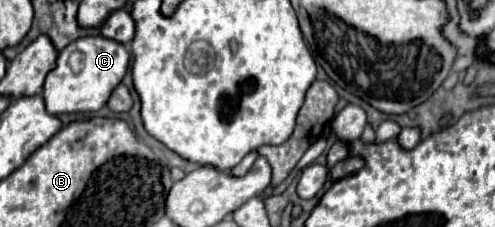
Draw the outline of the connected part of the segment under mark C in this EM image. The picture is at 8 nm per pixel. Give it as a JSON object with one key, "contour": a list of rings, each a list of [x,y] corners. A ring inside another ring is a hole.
{"contour":[[[82,37],[80,41],[74,41],[68,45],[68,49],[62,49],[56,59],[56,67],[48,71],[46,81],[44,81],[44,103],[46,111],[52,115],[62,115],[62,113],[94,113],[100,107],[106,105],[112,89],[122,81],[126,69],[128,69],[130,55],[124,49],[124,45],[104,39],[104,37]],[[76,51],[84,55],[84,67],[76,75],[70,71],[66,59],[68,53]]]}

